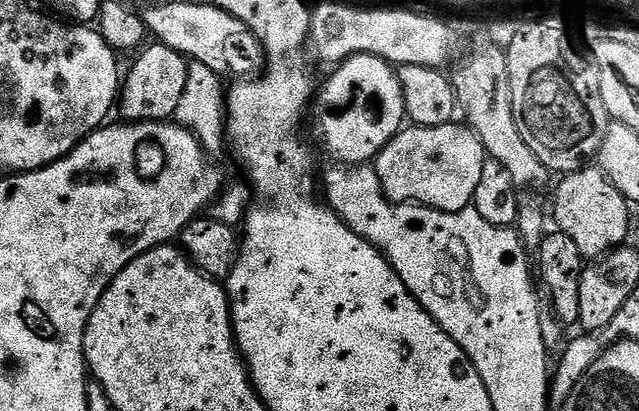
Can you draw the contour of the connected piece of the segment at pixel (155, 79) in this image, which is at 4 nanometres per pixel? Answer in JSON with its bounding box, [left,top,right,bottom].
[120,42,188,122]

